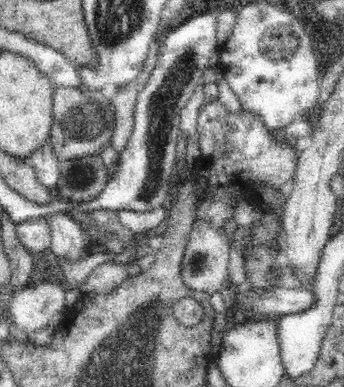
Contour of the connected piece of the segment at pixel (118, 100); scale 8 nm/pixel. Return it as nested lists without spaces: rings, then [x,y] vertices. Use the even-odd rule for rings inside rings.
[[[161,39],[155,40],[149,48],[149,56],[145,60],[144,67],[139,76],[133,82],[119,88],[115,96],[111,99],[113,107],[115,107],[115,130],[111,138],[111,146],[121,153],[125,150],[125,144],[133,132],[133,118],[135,118],[135,104],[137,94],[145,87],[147,80],[151,77],[151,70],[155,68],[156,56],[158,53],[159,43]]]

